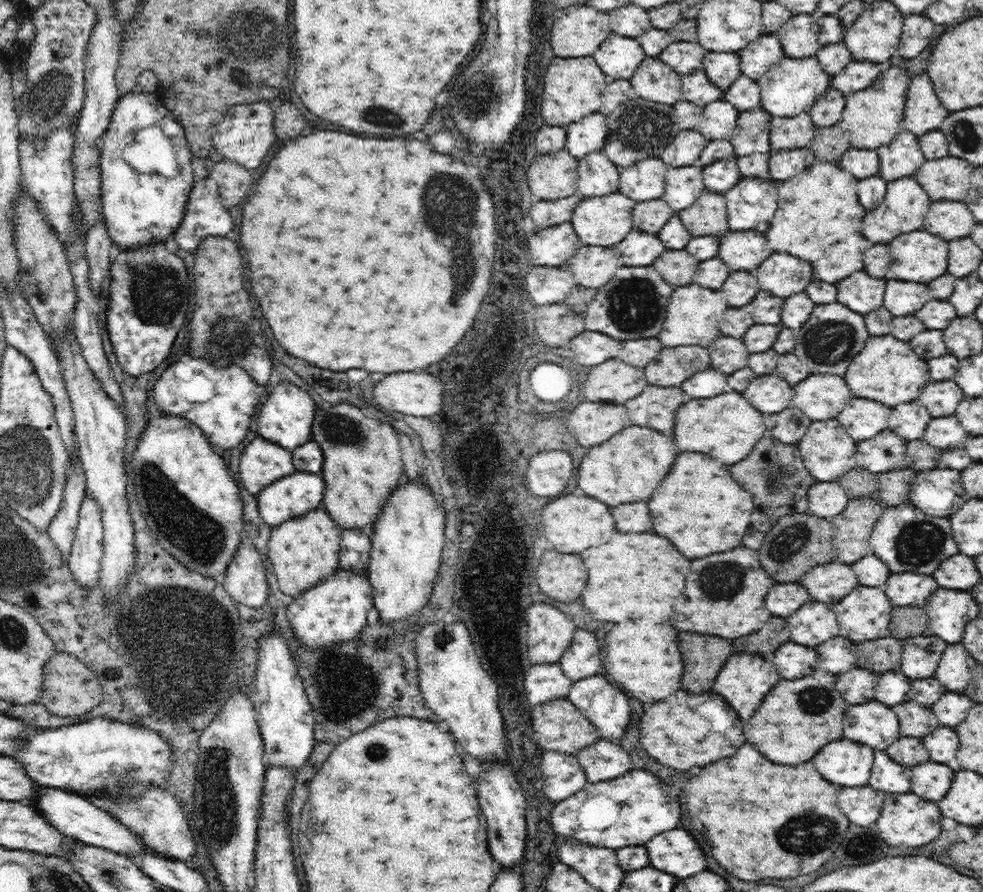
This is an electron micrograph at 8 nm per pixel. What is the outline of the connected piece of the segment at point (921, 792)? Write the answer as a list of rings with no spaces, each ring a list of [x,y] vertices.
[[[926,761],[913,766],[911,791],[929,801],[938,802],[950,790],[956,771],[953,764]]]

